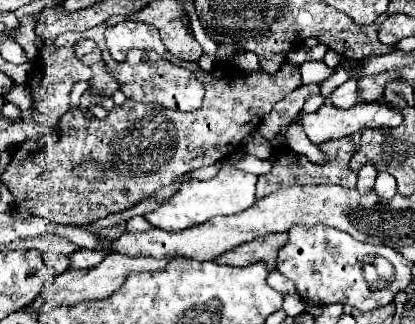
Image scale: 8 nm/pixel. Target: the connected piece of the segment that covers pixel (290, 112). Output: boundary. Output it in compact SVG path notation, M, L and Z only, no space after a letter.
M312 83L312 85L302 85L300 89L296 89L290 95L286 95L282 101L278 101L274 105L274 109L270 111L270 115L264 117L264 127L260 127L260 133L266 139L272 139L280 129L288 127L298 117L298 113L302 111L302 105L306 101L306 97L316 95L316 93L320 93L318 85Z

